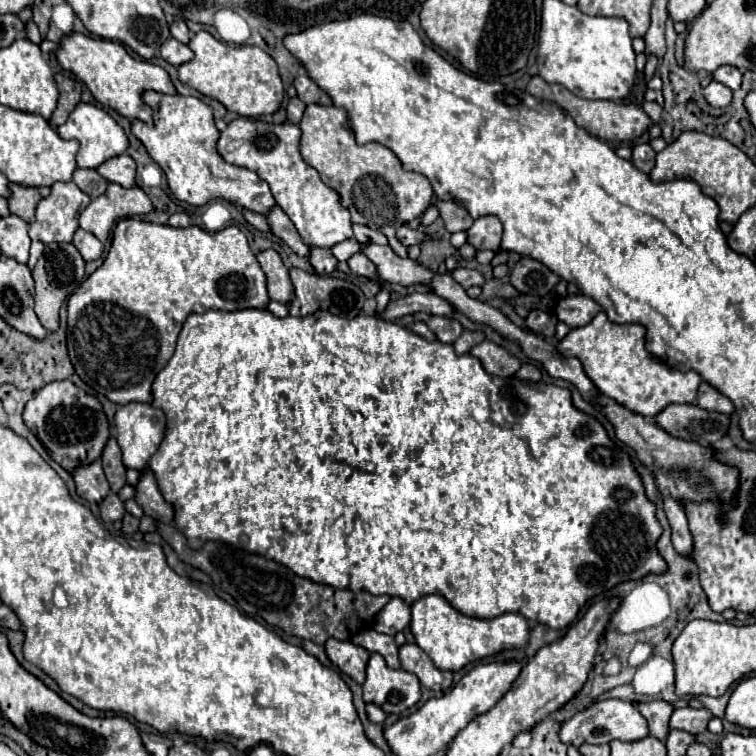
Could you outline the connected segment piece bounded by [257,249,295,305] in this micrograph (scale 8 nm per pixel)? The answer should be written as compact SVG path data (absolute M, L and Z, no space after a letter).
M273 249L261 251L257 255L257 261L259 261L261 269L265 271L269 297L273 301L279 301L283 305L289 305L295 299L295 293L293 293L295 289L293 289L293 283L289 279L289 269L283 265L279 253L273 251Z

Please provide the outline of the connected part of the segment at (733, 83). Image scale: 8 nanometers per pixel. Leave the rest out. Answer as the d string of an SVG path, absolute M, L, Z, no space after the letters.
M723 65L723 67L719 67L713 73L713 79L719 81L719 83L723 83L723 85L727 85L729 89L735 91L741 85L741 71L735 69L735 67L731 67L731 65Z

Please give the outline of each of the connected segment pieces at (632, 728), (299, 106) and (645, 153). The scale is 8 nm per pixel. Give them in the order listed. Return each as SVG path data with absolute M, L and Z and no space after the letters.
M605 699L599 703L593 703L585 711L575 713L569 721L561 725L561 741L563 743L575 743L575 747L583 743L611 743L615 739L619 741L639 741L649 735L647 719L633 707L633 703L621 701L621 699Z
M297 97L295 99L291 99L289 101L289 105L287 105L287 119L291 121L291 123L299 123L301 121L301 117L303 117L303 113L305 113L305 103L303 101L299 101Z
M641 143L641 145L635 145L633 147L633 165L637 169L641 169L643 173L651 173L651 169L655 167L655 151L647 145L647 143Z

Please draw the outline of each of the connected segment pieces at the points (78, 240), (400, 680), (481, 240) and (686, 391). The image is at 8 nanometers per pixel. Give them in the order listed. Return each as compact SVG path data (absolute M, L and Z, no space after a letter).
M79 229L73 237L73 245L77 247L77 251L83 255L85 261L95 261L101 257L103 253L103 243L89 231Z
M373 653L363 683L365 703L375 703L385 713L403 713L421 699L419 679L405 669L391 669L379 653Z
M493 215L487 217L479 217L475 219L475 223L471 225L469 233L469 243L475 249L491 249L491 251L499 251L499 243L501 243L501 235L503 235L503 227L501 221Z
M601 311L585 327L571 329L569 335L557 343L559 353L565 357L577 357L583 363L585 373L595 381L595 387L615 399L619 405L643 417L657 417L671 403L695 403L701 375L695 371L679 371L663 365L645 349L643 325L617 325Z

